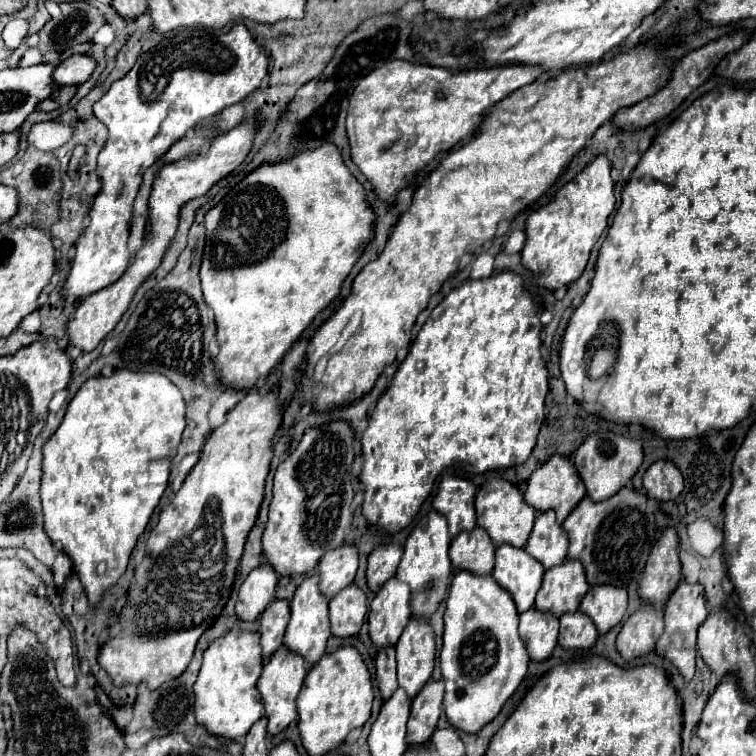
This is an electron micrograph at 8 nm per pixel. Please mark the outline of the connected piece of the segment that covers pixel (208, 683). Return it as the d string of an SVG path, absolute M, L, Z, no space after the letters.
M229 630L221 644L219 640L203 654L203 664L193 686L195 692L195 718L215 736L225 736L239 740L249 732L249 728L263 716L263 700L257 690L257 680L261 676L263 656L259 646L259 632Z

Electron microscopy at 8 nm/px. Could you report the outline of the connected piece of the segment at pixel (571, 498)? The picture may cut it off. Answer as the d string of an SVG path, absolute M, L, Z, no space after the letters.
M553 454L541 468L537 468L525 490L525 502L535 510L555 510L557 520L563 522L579 500L585 496L585 486L567 456Z

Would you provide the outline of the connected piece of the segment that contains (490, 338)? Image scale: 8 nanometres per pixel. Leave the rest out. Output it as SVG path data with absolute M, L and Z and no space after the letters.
M503 270L503 272L495 272L489 278L481 278L481 280L465 280L459 288L451 290L431 312L431 316L427 318L427 322L421 326L419 334L415 336L411 350L407 354L407 358L403 360L403 364L399 366L389 390L383 394L383 398L379 398L379 402L375 404L375 410L369 416L369 426L363 432L363 472L361 472L361 482L365 486L365 498L363 498L363 514L369 520L369 524L373 526L383 526L387 532L399 532L401 528L405 528L415 514L419 512L421 504L427 500L427 496L433 490L433 482L437 480L437 476L451 468L451 466L460 466L466 463L466 468L475 474L482 474L485 470L497 470L497 468L509 468L515 464L523 464L533 446L535 446L535 438L539 434L539 428L543 424L545 418L545 396L549 392L549 382L547 382L547 366L539 354L541 348L541 330L543 324L539 322L539 312L541 312L541 304L535 302L529 294L529 290L523 284L523 276Z

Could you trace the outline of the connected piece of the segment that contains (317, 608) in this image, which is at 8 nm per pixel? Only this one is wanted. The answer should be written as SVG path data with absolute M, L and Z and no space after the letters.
M313 574L297 586L295 596L291 600L291 620L285 634L285 646L289 646L289 650L293 652L299 652L309 666L313 666L325 654L325 644L327 638L331 636L329 614L327 614L329 598L319 590L319 580L321 580L319 574Z

